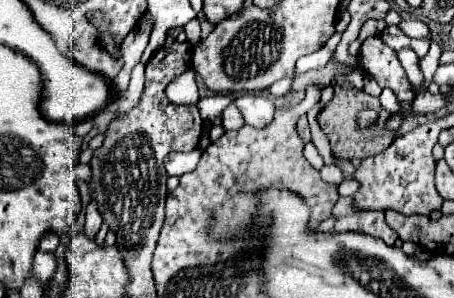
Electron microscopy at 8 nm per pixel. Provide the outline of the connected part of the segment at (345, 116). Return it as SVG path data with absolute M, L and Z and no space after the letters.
M334 85L334 97L332 101L320 111L318 115L318 123L322 127L322 131L328 135L330 145L332 145L332 153L336 159L364 159L364 157L372 157L380 151L384 151L386 147L390 147L390 143L396 139L398 131L390 131L386 129L386 117L384 121L378 121L378 125L372 131L358 131L356 125L356 115L358 111L362 111L364 105L364 93L358 89L348 89L342 85Z

